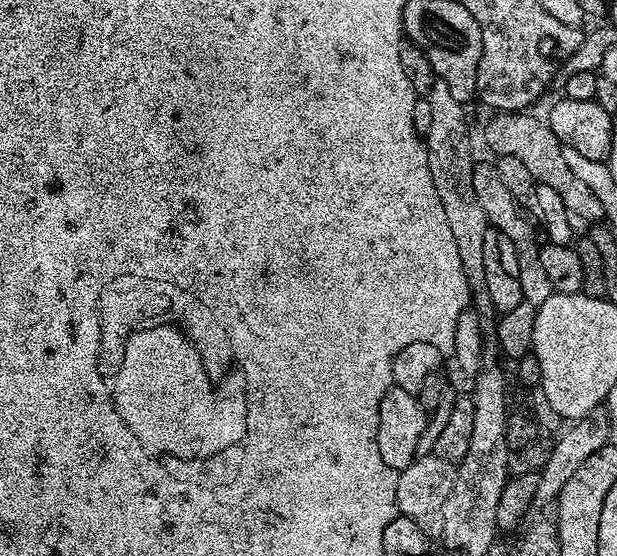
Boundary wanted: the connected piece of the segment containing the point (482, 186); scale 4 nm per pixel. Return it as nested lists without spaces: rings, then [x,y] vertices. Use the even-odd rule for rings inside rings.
[[[478,161],[474,165],[471,180],[475,183],[475,197],[479,200],[479,205],[483,207],[490,227],[496,230],[508,245],[509,242],[513,245],[513,258],[517,261],[515,273],[519,280],[519,288],[523,288],[525,301],[536,307],[541,306],[543,300],[547,300],[547,296],[551,296],[555,291],[551,288],[551,279],[547,277],[547,272],[539,261],[542,243],[537,242],[537,234],[533,231],[532,224],[525,219],[524,212],[517,207],[520,206],[519,199],[511,196],[511,191],[504,186],[503,179],[499,176],[497,167],[492,161]]]

